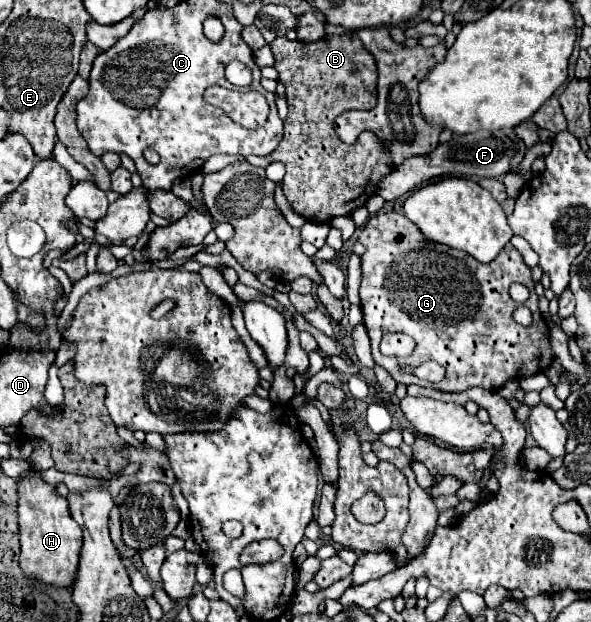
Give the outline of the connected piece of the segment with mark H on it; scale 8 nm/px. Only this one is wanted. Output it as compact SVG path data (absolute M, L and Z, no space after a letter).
M29 471L19 481L19 539L21 555L19 567L29 579L37 579L51 587L73 587L77 579L77 563L81 555L81 527L73 521L67 499L55 493L37 471Z

